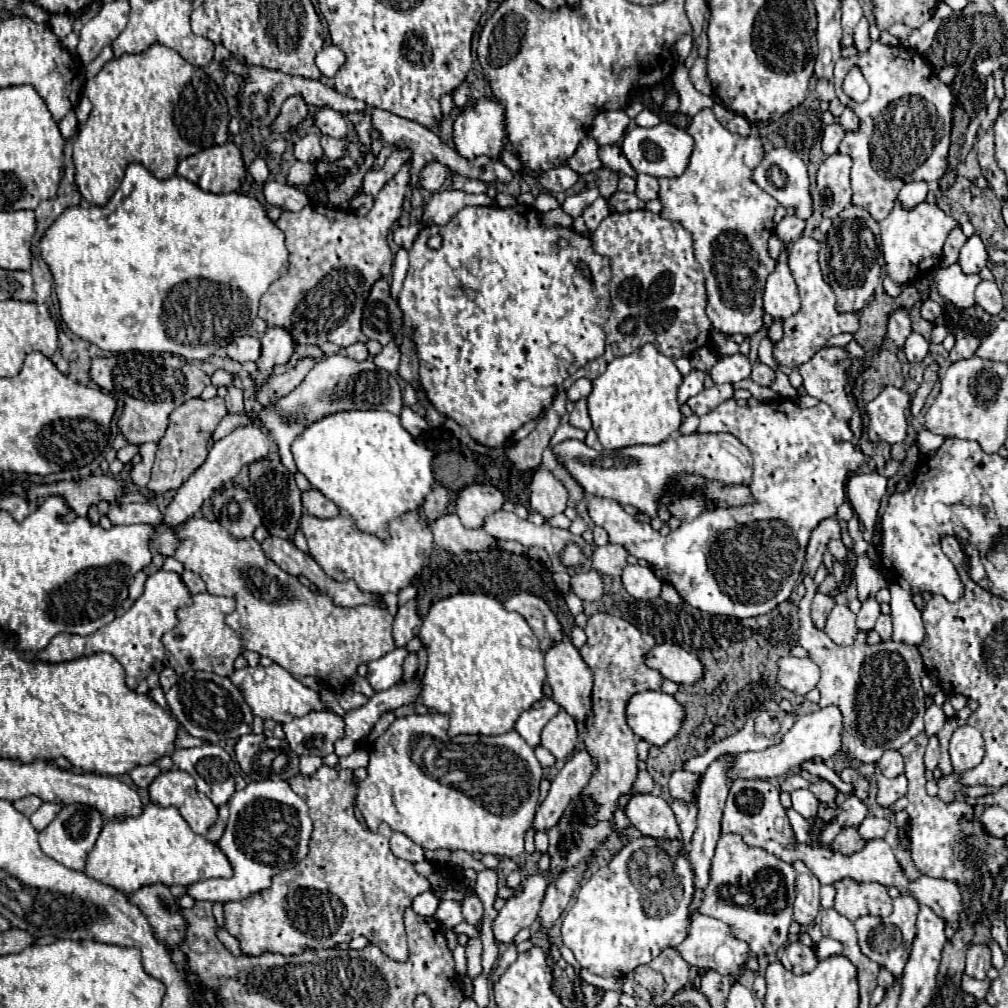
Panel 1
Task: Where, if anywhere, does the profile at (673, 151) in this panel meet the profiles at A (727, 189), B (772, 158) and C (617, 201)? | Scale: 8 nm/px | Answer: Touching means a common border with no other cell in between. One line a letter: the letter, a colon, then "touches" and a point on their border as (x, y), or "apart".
A: touches (688, 158)
B: apart
C: apart

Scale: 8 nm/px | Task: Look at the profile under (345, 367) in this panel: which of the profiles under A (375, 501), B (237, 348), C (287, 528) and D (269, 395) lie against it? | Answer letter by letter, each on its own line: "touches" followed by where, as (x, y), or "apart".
A: touches (331, 415)
B: apart
C: touches (285, 466)
D: touches (294, 388)

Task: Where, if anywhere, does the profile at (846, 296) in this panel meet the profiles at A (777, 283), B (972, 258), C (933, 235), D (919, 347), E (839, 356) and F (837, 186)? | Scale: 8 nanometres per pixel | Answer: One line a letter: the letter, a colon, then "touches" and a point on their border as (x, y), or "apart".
A: apart
B: apart
C: touches (881, 244)
D: apart
E: apart
F: touches (841, 211)

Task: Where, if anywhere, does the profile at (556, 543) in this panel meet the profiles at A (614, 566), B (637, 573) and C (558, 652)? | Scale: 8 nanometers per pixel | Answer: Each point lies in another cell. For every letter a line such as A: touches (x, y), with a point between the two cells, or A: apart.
A: touches (591, 557)
B: apart
C: apart

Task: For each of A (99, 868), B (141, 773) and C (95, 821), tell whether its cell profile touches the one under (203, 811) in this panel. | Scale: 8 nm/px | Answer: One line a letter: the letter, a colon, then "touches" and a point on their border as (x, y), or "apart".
A: touches (180, 815)
B: touches (153, 779)
C: apart

